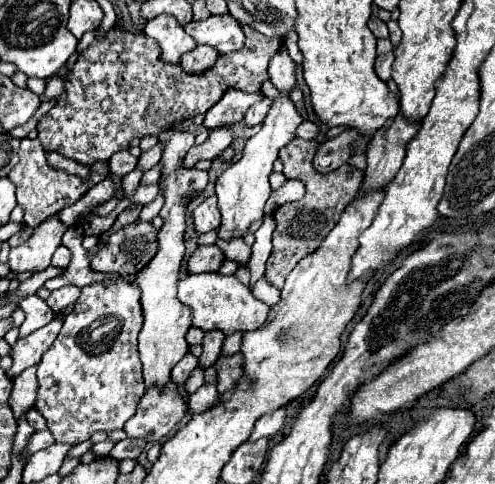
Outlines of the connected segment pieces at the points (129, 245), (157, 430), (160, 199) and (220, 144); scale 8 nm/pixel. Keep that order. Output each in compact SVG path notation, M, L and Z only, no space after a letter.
M138 220L108 236L90 260L90 268L96 272L136 274L154 258L156 250L158 228L152 222Z
M170 382L162 392L158 392L158 388L148 388L124 430L132 438L146 438L148 444L162 442L162 438L182 420L184 412L186 404L174 382Z
M160 192L160 194L156 196L156 200L154 200L154 202L146 204L146 206L142 208L142 212L140 212L140 220L154 220L154 218L158 216L158 212L160 212L162 204L164 204L164 196L162 196L162 192Z
M229 128L214 130L210 137L200 145L193 145L184 160L184 168L192 168L198 161L212 161L221 151L227 148L233 141L233 135Z

